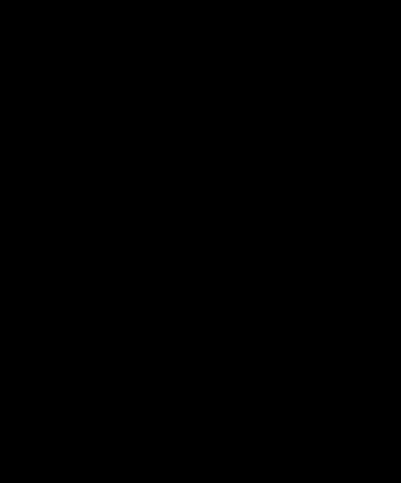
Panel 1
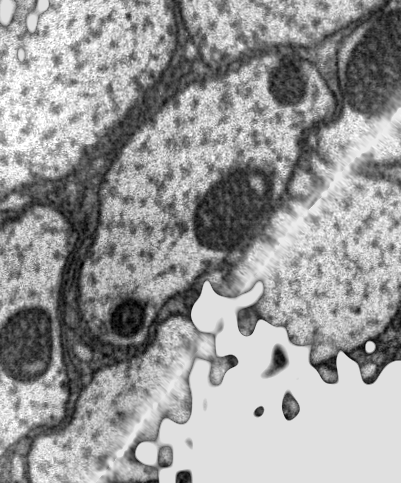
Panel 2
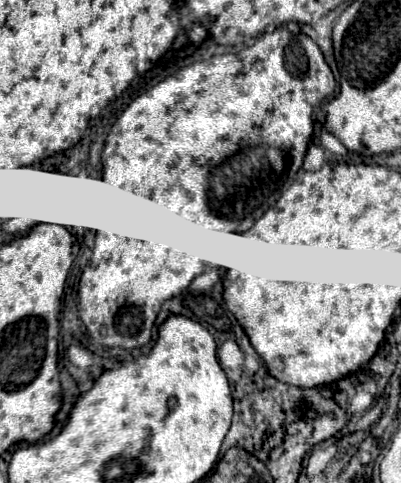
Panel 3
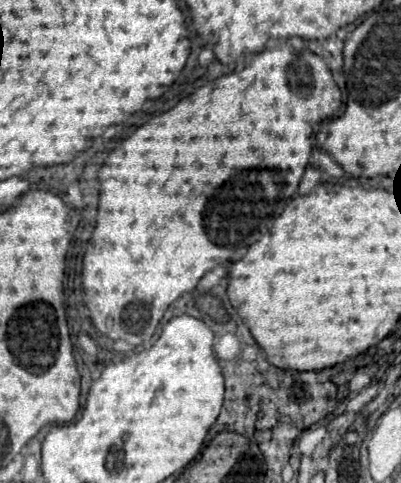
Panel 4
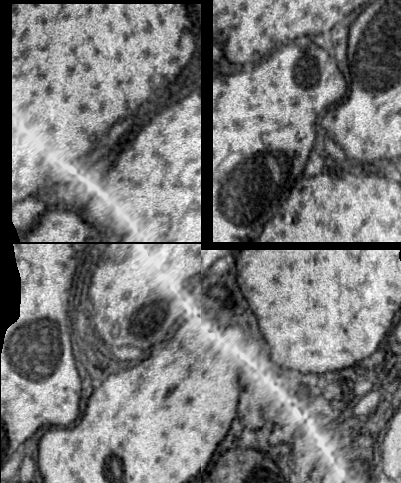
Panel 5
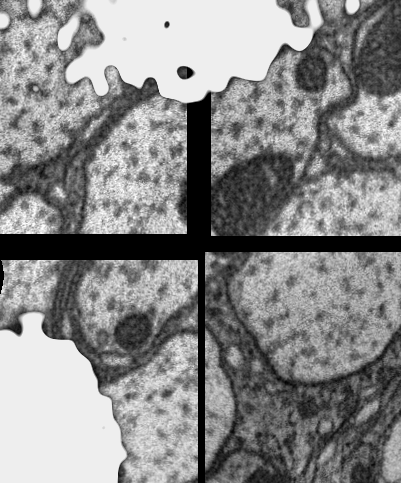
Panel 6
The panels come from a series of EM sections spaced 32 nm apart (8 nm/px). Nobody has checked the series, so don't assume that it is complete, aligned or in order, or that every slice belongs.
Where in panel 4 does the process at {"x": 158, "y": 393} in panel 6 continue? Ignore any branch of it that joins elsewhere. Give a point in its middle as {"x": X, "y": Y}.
{"x": 145, "y": 418}

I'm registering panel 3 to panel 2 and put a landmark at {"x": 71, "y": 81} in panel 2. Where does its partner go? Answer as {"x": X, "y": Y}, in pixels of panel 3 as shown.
{"x": 76, "y": 60}

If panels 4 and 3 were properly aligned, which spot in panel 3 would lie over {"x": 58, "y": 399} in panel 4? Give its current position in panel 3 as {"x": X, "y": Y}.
{"x": 30, "y": 419}

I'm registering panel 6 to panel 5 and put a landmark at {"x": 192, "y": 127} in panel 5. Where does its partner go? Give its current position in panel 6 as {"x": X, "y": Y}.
{"x": 159, "y": 121}

